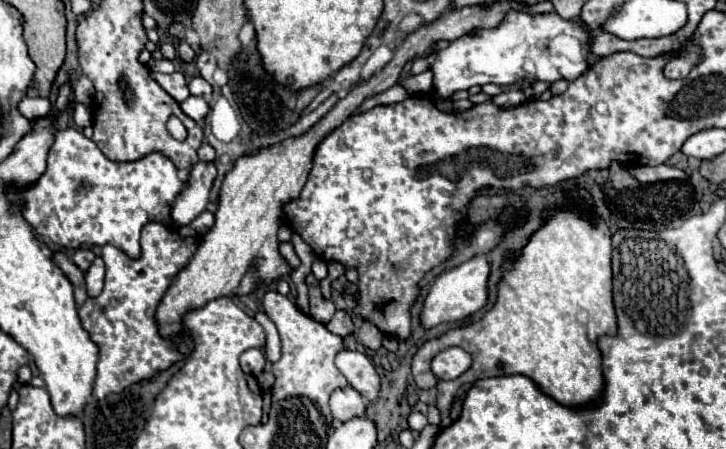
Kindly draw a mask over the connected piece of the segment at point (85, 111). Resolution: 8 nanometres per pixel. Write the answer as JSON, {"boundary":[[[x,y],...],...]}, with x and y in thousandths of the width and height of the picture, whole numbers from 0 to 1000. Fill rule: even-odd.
{"boundary":[[[113,229],[105,234],[105,243],[102,243],[102,274],[105,274],[107,283],[121,283],[121,278],[127,278],[127,252],[124,252],[121,234],[113,234]]]}

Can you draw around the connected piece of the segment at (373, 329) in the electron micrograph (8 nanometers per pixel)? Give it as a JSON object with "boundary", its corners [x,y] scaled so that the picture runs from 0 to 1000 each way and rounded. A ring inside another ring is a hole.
{"boundary":[[[501,715],[501,724],[496,728],[496,746],[493,746],[493,759],[501,768],[501,773],[507,773],[507,777],[512,777],[512,782],[521,782],[523,773],[526,773],[526,737],[515,724],[515,719],[510,719],[510,715]]]}

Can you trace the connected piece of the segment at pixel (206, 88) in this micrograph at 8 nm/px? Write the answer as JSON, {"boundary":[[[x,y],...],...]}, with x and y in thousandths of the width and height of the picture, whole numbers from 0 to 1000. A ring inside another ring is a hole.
{"boundary":[[[270,171],[259,185],[259,198],[262,198],[263,212],[289,212],[292,207],[292,194],[278,176],[278,171]]]}

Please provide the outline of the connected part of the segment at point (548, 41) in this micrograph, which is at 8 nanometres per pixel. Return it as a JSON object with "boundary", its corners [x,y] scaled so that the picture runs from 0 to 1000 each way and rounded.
{"boundary":[[[702,24],[683,65],[658,65],[653,82],[639,78],[609,109],[595,140],[598,225],[623,220],[628,203],[653,189],[702,189],[713,176],[747,176],[763,185],[769,176],[791,180],[810,154],[810,69],[799,51],[780,47],[766,29],[727,33]]]}

